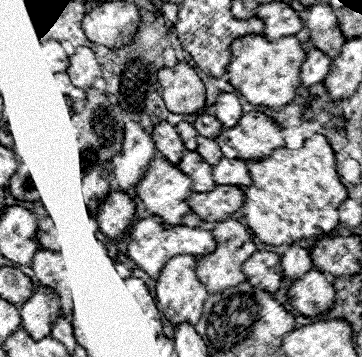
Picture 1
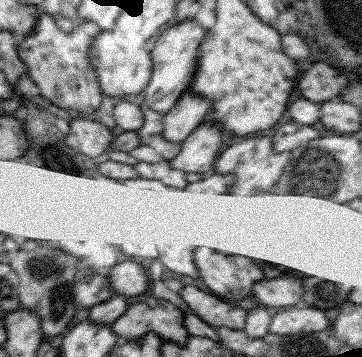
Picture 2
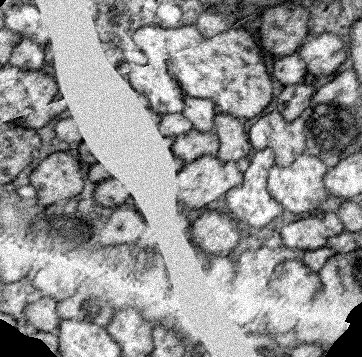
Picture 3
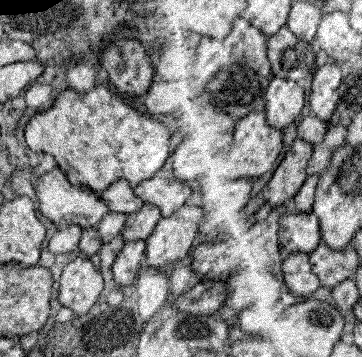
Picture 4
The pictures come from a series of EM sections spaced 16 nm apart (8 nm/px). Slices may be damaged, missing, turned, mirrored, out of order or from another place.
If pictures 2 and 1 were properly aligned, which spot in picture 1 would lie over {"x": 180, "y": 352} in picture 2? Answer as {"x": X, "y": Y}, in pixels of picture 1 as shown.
{"x": 28, "y": 342}

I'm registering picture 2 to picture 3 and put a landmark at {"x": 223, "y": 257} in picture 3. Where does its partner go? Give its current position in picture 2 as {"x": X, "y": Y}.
{"x": 121, "y": 298}

